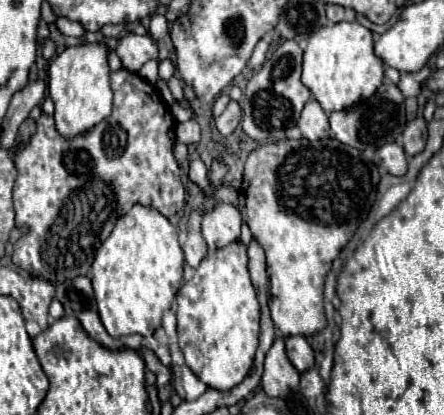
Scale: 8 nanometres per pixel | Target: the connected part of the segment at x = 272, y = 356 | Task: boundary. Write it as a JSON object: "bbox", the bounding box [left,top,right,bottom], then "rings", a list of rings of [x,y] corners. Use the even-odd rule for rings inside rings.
{"bbox":[262,339,300,397],"rings":[[[274,339],[270,351],[264,359],[264,375],[262,375],[262,389],[270,397],[284,397],[298,385],[300,373],[288,361],[284,351],[284,339]]]}

